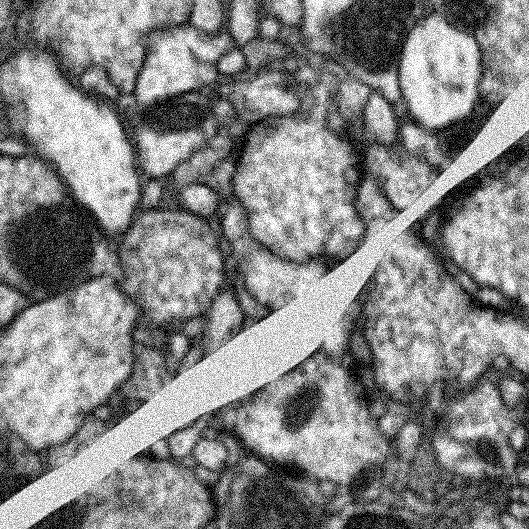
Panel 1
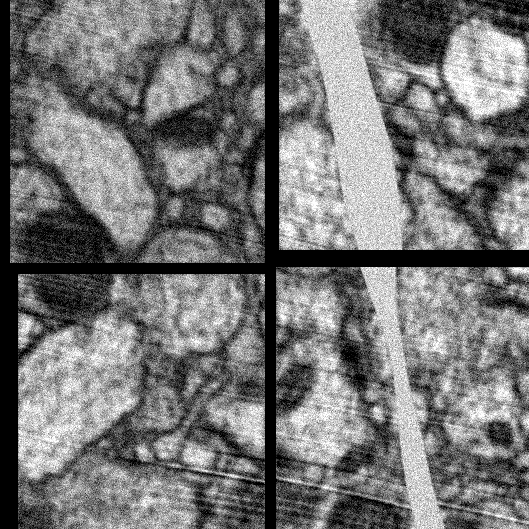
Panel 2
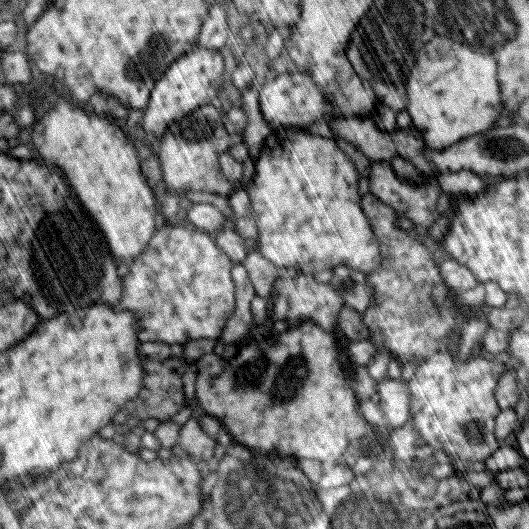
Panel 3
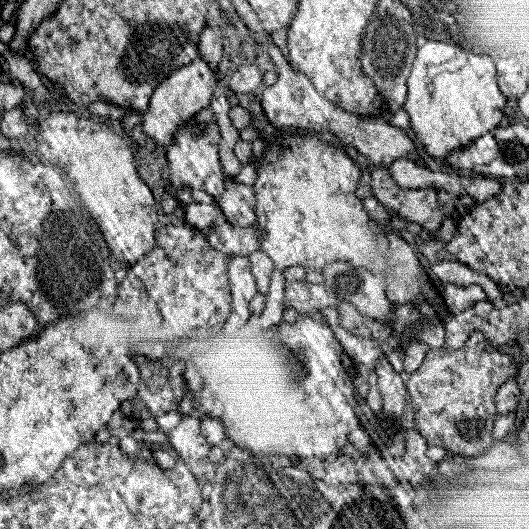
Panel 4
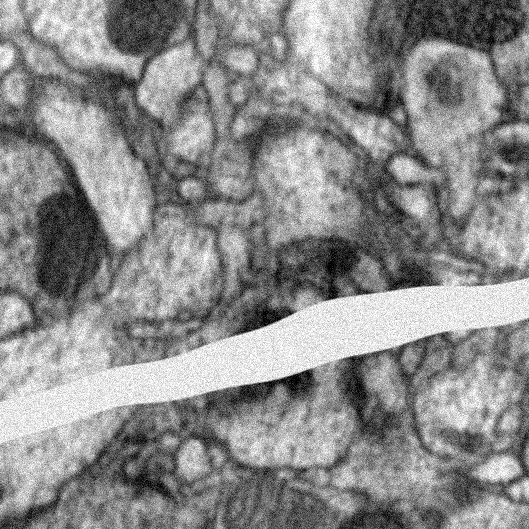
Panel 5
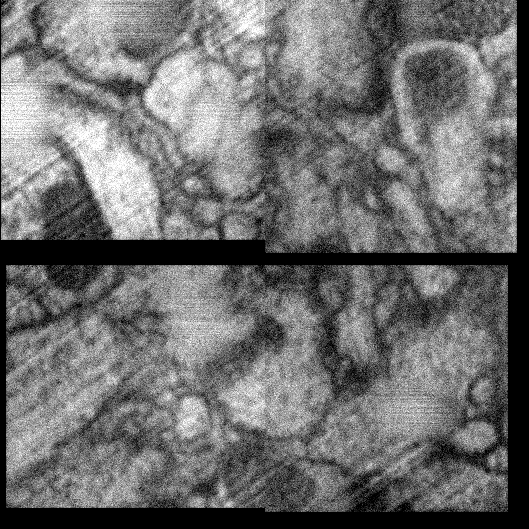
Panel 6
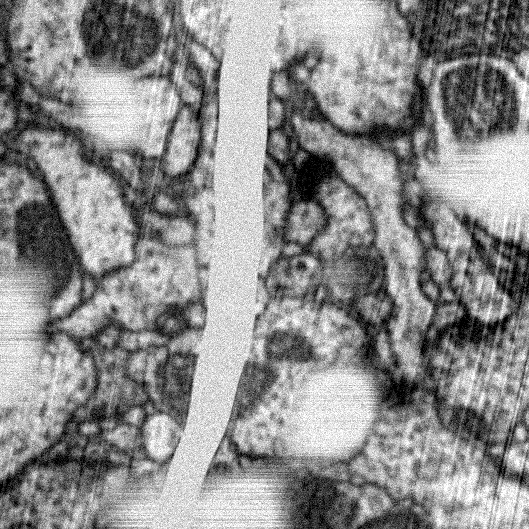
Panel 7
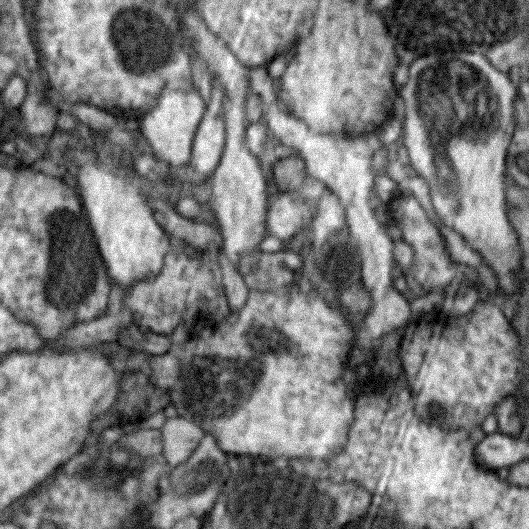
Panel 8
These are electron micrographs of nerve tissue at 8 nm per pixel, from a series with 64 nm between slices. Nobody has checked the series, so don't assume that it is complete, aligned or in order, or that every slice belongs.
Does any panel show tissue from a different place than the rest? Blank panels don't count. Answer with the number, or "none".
none

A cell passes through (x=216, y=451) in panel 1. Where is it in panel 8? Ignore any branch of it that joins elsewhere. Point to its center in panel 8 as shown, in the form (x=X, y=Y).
(x=179, y=438)

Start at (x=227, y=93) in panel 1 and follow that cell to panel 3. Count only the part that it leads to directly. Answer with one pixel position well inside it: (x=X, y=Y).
(x=292, y=101)

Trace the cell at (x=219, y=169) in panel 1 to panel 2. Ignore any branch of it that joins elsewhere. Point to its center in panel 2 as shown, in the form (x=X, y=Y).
(x=237, y=183)

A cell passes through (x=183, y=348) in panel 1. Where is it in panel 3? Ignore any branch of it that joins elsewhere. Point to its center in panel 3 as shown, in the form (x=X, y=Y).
(x=190, y=378)

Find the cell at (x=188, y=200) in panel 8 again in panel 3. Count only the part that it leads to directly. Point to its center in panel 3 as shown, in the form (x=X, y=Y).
(x=206, y=216)

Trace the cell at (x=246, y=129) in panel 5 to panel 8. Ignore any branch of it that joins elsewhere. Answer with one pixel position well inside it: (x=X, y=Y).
(x=257, y=135)

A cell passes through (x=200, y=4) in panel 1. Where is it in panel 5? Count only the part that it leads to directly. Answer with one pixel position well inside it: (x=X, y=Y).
(x=206, y=31)

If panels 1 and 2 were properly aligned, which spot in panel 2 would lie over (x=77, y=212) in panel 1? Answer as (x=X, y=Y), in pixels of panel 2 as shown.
(x=82, y=221)

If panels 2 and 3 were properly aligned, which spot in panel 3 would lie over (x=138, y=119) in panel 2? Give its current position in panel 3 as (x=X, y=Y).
(x=141, y=118)

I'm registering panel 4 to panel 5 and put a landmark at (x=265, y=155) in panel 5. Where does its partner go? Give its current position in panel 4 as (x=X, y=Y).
(x=270, y=176)

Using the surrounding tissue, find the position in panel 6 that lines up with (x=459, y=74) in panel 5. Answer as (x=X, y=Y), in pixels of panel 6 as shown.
(x=448, y=67)

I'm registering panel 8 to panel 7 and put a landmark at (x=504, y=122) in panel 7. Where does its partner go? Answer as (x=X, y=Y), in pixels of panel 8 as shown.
(x=476, y=117)

